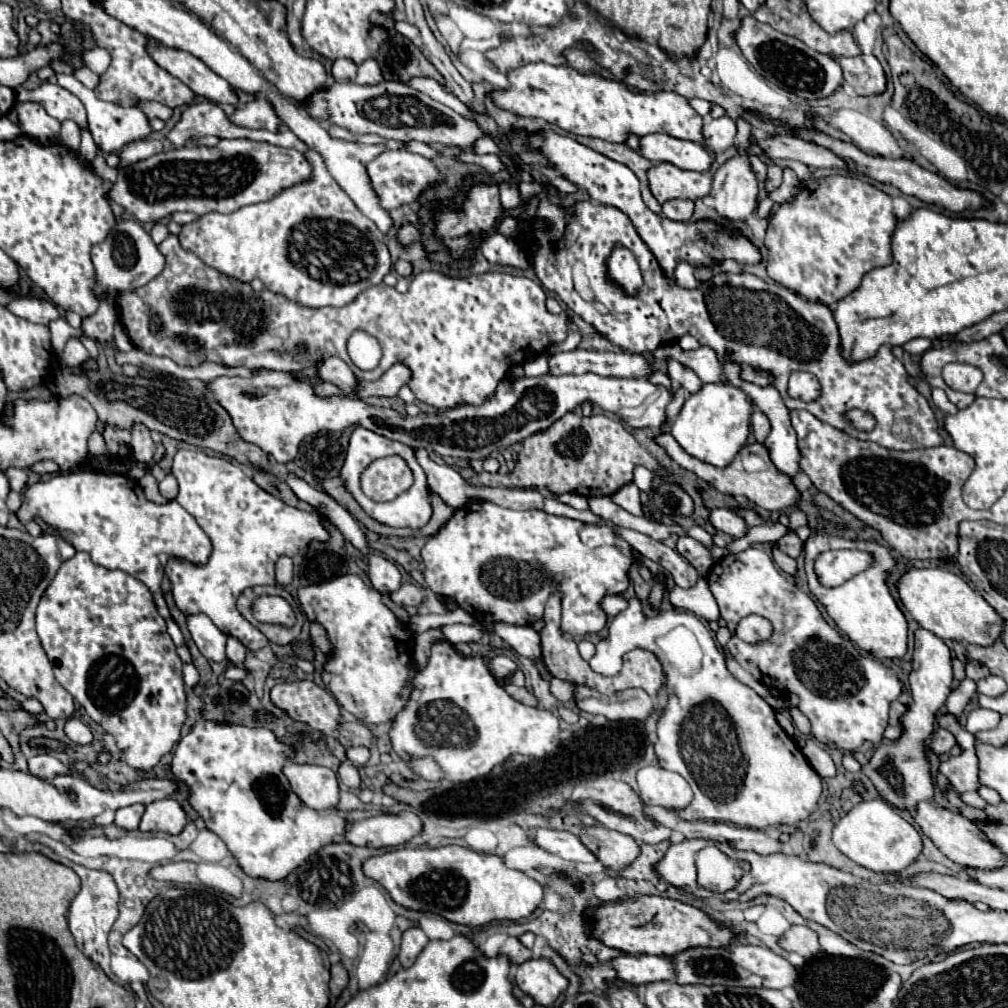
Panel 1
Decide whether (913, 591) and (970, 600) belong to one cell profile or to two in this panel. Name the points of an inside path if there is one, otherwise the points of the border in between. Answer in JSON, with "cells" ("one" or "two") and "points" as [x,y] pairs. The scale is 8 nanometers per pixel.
{"cells":"one","points":[[941,598]]}

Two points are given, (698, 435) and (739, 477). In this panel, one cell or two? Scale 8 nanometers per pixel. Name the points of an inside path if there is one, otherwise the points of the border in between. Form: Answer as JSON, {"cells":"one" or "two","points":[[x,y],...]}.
{"cells":"two","points":[[670,433],[687,454],[701,462],[712,464],[717,468],[723,469],[731,465],[731,462],[733,462],[738,454]]}

